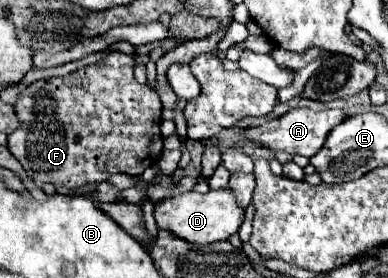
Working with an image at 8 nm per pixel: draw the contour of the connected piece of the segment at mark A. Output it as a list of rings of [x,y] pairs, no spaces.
[[[296,108],[296,110],[288,110],[284,116],[280,116],[278,120],[270,120],[252,128],[246,128],[246,132],[242,134],[242,138],[246,142],[254,142],[256,146],[264,146],[272,152],[288,152],[288,154],[300,154],[310,158],[312,154],[316,154],[328,132],[338,126],[342,120],[346,118],[344,110],[322,110],[322,112],[312,112],[308,108]]]

